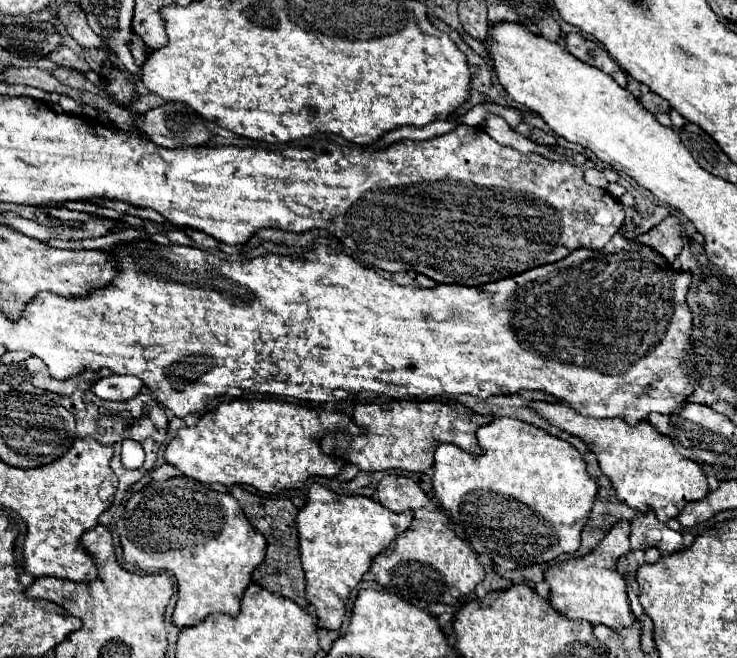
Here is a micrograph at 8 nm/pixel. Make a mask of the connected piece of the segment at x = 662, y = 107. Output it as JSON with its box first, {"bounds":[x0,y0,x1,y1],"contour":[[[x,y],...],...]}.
{"bounds":[640,92,670,114],"contour":[[[656,92],[642,94],[642,96],[640,96],[640,104],[642,104],[646,110],[650,110],[652,114],[668,112],[668,110],[670,110],[670,104],[668,104],[662,96],[656,96]]]}

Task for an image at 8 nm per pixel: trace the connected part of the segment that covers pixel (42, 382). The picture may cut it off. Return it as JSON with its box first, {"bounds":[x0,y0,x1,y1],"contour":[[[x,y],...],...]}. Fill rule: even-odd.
{"bounds":[26,356,74,396],"contour":[[[30,356],[26,358],[26,368],[28,372],[32,374],[32,384],[36,388],[42,388],[42,390],[48,390],[48,392],[54,392],[54,394],[62,394],[62,396],[70,396],[74,390],[70,386],[74,386],[72,382],[64,380],[64,382],[58,382],[50,376],[48,368],[40,358]],[[68,382],[68,386],[66,386]]]}

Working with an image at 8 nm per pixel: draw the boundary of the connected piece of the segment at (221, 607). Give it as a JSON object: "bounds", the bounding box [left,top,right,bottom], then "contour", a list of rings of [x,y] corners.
{"bounds":[116,478,266,628],"contour":[[[188,478],[154,482],[136,492],[126,502],[124,512],[116,522],[116,532],[120,536],[122,558],[128,564],[144,572],[170,572],[176,578],[178,602],[172,614],[172,624],[178,628],[196,626],[206,616],[218,612],[226,616],[236,616],[240,608],[240,598],[250,584],[250,574],[264,560],[266,554],[264,536],[248,522],[242,508],[232,496]]]}

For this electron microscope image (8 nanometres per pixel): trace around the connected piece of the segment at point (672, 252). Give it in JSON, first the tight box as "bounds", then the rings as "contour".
{"bounds":[636,214,682,264],"contour":[[[674,214],[668,216],[664,222],[660,222],[658,226],[654,226],[650,232],[638,236],[636,242],[638,244],[644,244],[644,246],[650,246],[660,256],[668,258],[668,264],[672,264],[674,258],[682,250],[682,232],[680,232],[678,218]]]}

